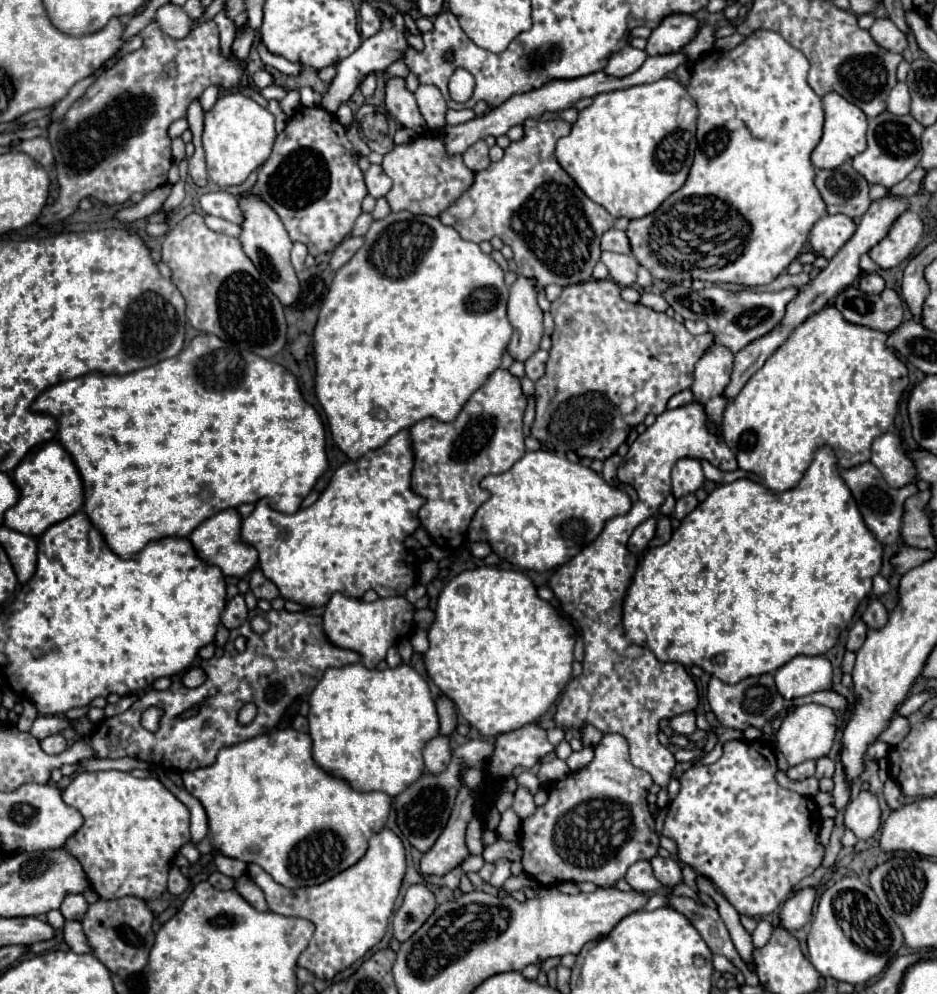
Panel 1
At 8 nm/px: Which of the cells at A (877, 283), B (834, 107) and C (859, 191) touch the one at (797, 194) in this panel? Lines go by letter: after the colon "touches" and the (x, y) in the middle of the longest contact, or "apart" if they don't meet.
A: apart
B: touches (821, 135)
C: touches (819, 192)

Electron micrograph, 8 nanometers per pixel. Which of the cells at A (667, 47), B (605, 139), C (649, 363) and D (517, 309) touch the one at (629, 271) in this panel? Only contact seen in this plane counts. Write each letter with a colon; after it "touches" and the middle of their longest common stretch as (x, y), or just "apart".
A: apart
B: apart
C: touches (614, 281)
D: apart

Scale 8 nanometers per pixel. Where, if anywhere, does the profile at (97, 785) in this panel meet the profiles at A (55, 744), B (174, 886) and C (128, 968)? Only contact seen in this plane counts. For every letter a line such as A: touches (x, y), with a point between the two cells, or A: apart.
A: apart
B: touches (168, 876)
C: touches (124, 896)

